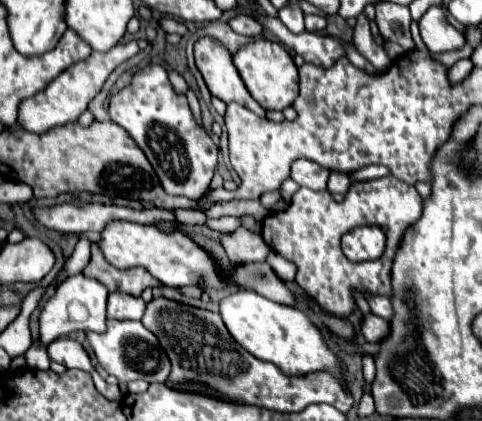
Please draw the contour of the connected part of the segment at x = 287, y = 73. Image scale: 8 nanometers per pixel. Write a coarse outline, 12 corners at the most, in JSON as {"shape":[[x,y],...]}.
{"shape":[[250,41],[232,55],[262,109],[298,97],[298,69],[280,43]]}

